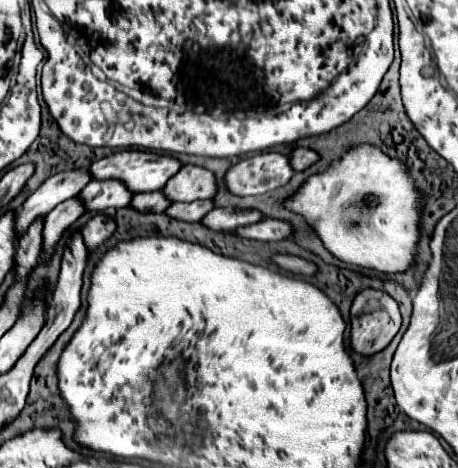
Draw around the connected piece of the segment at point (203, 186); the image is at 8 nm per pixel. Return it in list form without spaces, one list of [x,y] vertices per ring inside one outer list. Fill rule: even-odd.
[[[183,165],[181,171],[169,179],[163,193],[171,201],[211,199],[217,193],[215,173],[211,173],[199,165]]]

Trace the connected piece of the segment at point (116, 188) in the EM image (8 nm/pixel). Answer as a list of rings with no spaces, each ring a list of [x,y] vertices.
[[[93,179],[79,193],[79,197],[85,203],[85,209],[91,213],[119,209],[129,205],[129,199],[133,199],[133,195],[129,195],[129,191],[125,191],[125,187],[117,183],[117,179],[105,179],[105,183],[101,183],[99,179]]]

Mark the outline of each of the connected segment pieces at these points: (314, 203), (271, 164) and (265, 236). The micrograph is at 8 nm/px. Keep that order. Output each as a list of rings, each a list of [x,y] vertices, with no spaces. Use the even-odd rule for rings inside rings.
[[[363,145],[347,151],[341,161],[333,163],[323,173],[309,177],[303,183],[303,187],[297,191],[297,195],[285,205],[291,211],[301,213],[313,225],[315,233],[325,243],[325,247],[343,263],[377,269],[385,275],[393,275],[399,271],[407,271],[413,265],[419,239],[417,225],[423,203],[425,201],[417,193],[413,181],[409,179],[405,165],[401,165],[395,159],[389,159],[385,153],[381,153],[375,147]]]
[[[271,151],[239,161],[227,171],[225,181],[233,195],[261,195],[289,183],[293,173],[289,155]]]
[[[267,217],[259,223],[237,229],[237,233],[247,239],[257,239],[257,241],[281,241],[281,239],[287,239],[293,235],[293,225],[283,219]]]

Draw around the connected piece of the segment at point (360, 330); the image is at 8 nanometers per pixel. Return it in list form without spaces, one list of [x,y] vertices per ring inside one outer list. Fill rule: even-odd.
[[[363,289],[351,307],[351,347],[357,353],[373,355],[385,349],[401,327],[401,313],[397,301],[379,289]]]

